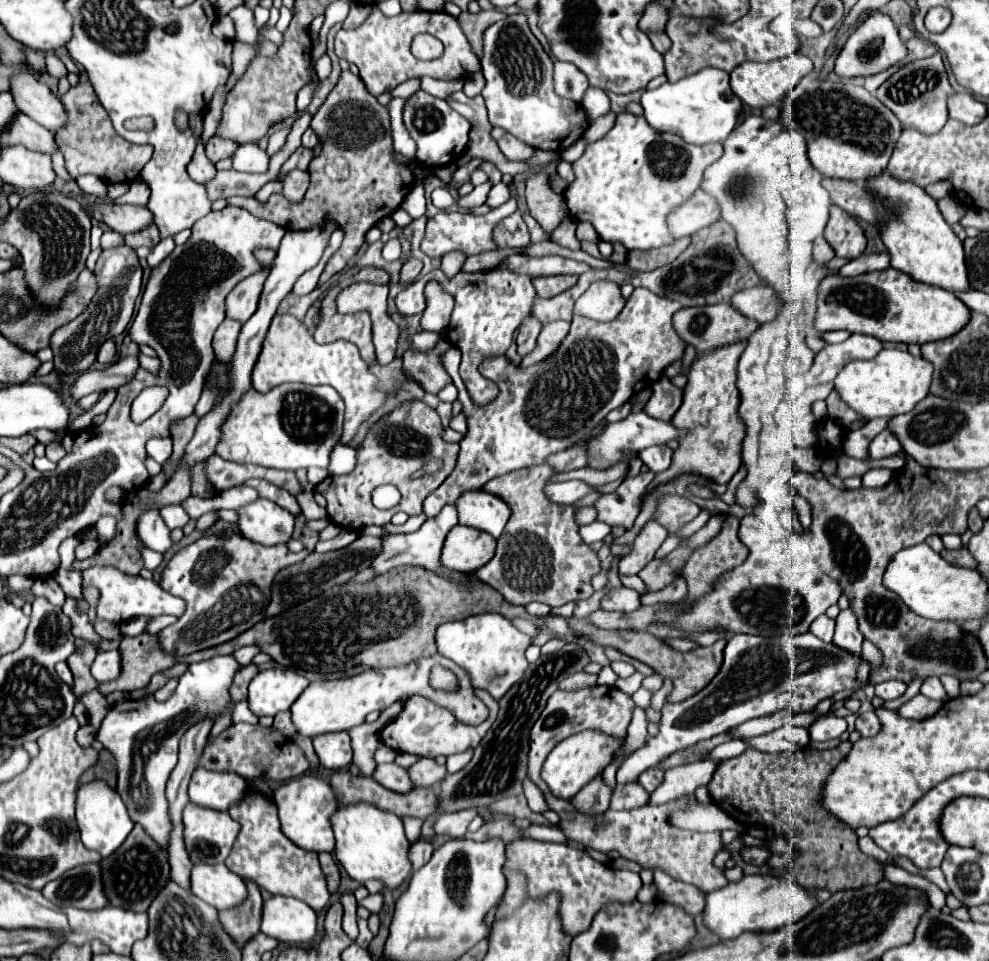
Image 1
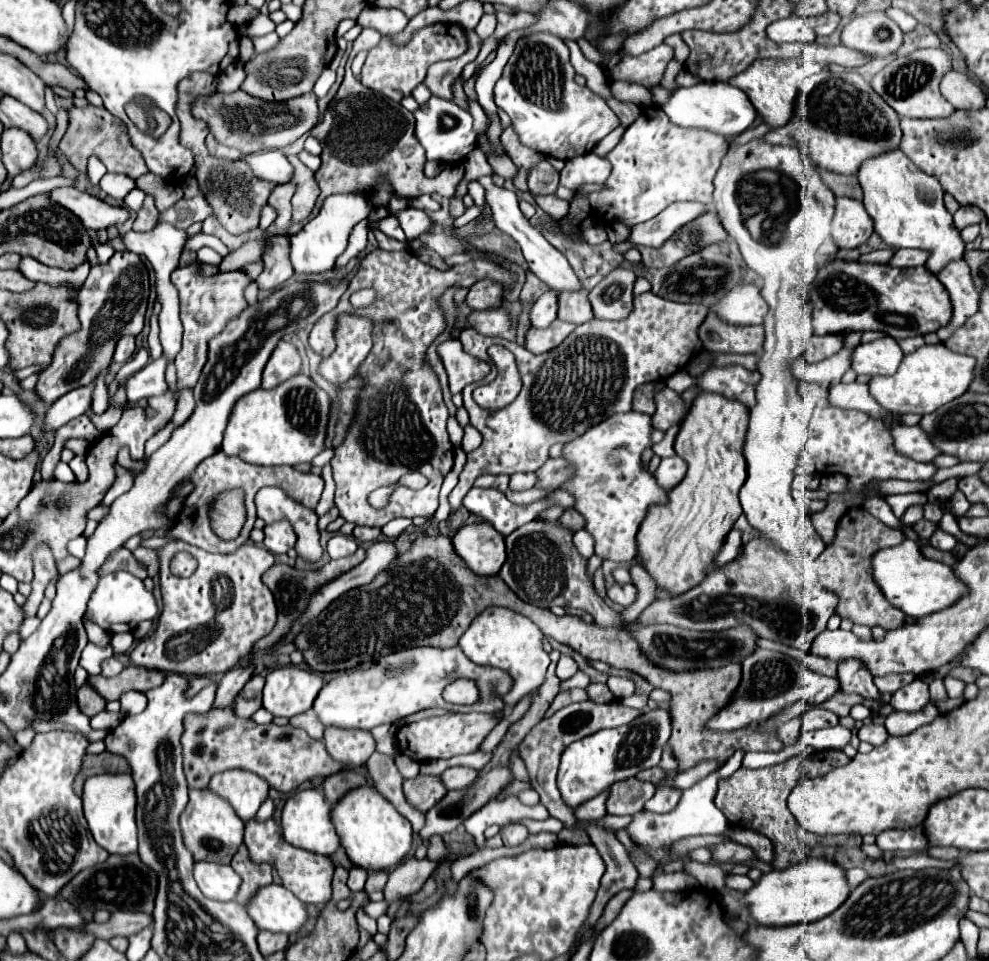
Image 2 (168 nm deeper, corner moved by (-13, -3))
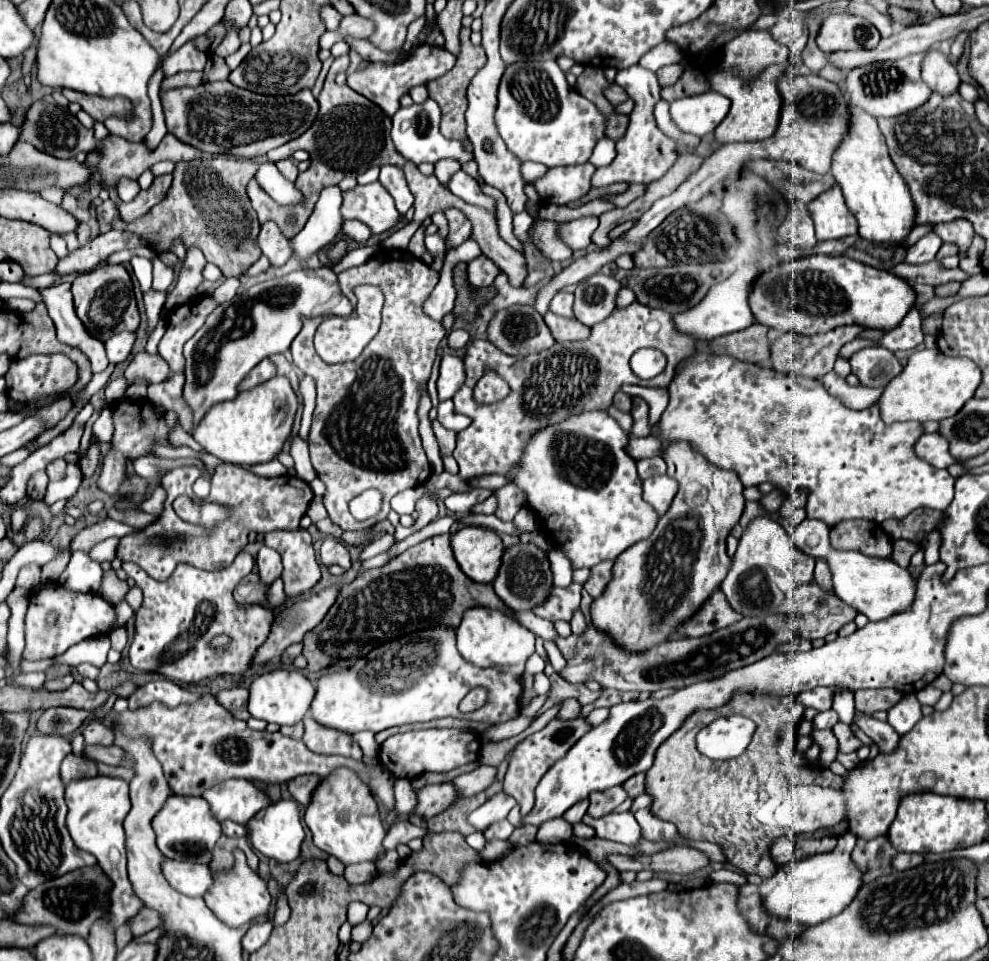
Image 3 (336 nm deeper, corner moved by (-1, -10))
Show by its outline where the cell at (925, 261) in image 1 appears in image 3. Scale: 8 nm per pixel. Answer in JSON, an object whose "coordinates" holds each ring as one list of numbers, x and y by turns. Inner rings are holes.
{"coordinates":[[850,107,852,125,848,137,834,153,832,175,838,181,850,213,856,217,860,237,880,245,904,245,916,223,916,203,910,195,910,187,898,173,894,161,888,155,886,139,878,129,872,115,862,109]]}

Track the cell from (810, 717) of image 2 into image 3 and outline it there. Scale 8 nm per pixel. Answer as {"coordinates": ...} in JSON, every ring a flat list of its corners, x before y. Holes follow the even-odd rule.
{"coordinates":[[830,709,830,711,818,713,812,723,814,723,814,729,832,729,836,721,838,721,838,715,834,709]]}

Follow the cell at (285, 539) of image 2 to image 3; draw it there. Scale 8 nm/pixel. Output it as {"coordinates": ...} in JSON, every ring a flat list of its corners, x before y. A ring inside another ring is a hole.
{"coordinates":[[262,547,258,557,256,557,256,563,260,567,260,579,264,583,272,583,280,573,282,573,282,561,280,561,280,553,270,549,270,547]]}

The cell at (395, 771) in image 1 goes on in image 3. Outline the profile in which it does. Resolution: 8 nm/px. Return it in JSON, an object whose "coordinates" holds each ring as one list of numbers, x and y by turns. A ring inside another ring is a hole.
{"coordinates":[[440,783,440,785,426,785,416,791,418,803,412,811,412,815,420,819,430,819,442,811,446,811,456,799,458,793,454,791,454,785,450,783]]}

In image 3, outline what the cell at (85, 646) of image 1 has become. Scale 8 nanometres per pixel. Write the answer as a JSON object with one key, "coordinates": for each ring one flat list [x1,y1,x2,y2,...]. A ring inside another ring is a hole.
{"coordinates":[[50,707,38,719,38,731,44,735,72,735,90,717,84,709]]}

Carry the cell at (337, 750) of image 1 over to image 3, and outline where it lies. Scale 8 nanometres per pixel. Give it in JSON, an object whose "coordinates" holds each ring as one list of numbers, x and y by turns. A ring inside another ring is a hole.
{"coordinates":[[304,717,306,733,302,741,306,747,318,755,344,755,352,759,362,759,360,745,352,739,352,735,324,727,316,723,312,717]]}

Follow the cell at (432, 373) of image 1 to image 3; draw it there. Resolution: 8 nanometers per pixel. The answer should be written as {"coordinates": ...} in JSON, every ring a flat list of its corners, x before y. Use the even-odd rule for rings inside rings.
{"coordinates":[[444,353,440,363,440,377,438,377,438,397,440,401,452,399,454,393,464,385,466,369,464,359,460,355]]}

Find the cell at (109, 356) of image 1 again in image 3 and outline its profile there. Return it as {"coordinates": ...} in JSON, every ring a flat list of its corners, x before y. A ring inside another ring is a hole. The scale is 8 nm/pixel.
{"coordinates":[[124,331,122,335,110,337,110,339,104,343,104,345,106,345,108,361,110,361,112,365,126,361,126,357,128,357,130,351,132,351,134,339,136,339,136,335,134,335,134,333,128,333,128,331]]}

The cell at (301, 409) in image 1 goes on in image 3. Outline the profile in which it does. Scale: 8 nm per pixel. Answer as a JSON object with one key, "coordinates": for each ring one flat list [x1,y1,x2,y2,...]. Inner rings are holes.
{"coordinates":[[274,377,250,391,242,391,238,399,218,403,210,415,202,419,194,439,202,449,220,461,234,465,258,465,278,459,284,443,292,435,292,425,298,409,298,397,286,377]]}

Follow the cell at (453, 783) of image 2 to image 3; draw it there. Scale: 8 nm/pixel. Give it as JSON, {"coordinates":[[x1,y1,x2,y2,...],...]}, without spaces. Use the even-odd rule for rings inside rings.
{"coordinates":[[480,765,480,767,476,767,476,769,470,771,470,773,458,775,458,777,452,781,452,785,456,787,458,795,462,795,462,797,472,797,472,795,484,791,484,789,494,781,494,775,496,775,496,767]]}

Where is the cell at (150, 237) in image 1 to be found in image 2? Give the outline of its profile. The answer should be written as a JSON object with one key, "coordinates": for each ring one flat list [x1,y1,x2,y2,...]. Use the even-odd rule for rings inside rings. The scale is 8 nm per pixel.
{"coordinates":[[148,194,142,208,136,212,136,220,134,220,134,230,136,232,148,232,156,226,156,220,158,220,158,210,154,206,154,198]]}

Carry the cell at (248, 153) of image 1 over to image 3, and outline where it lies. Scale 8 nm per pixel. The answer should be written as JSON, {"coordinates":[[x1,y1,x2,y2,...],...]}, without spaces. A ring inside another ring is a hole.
{"coordinates":[[262,161,256,171,258,185,280,205,294,205,302,199,292,181,288,181,272,161]]}

